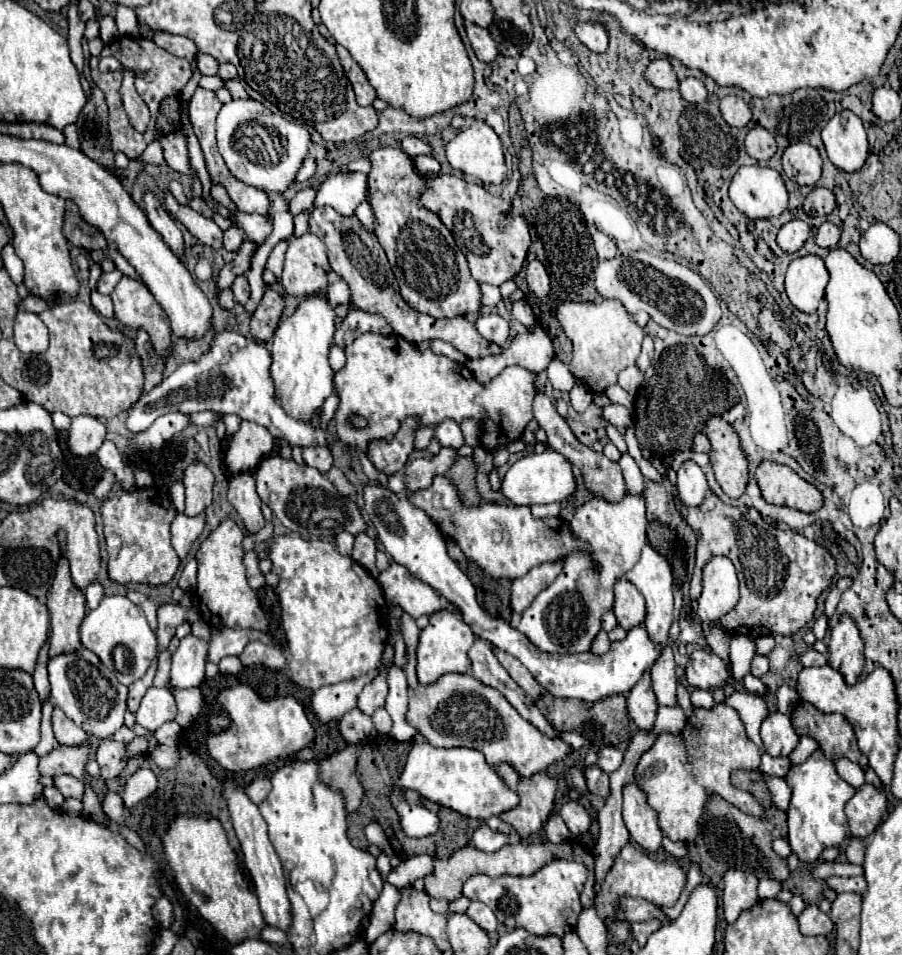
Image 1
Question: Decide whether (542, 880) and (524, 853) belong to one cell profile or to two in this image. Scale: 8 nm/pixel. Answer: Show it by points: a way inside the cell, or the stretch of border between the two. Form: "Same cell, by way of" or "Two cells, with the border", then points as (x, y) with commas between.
Two cells, with the border (474, 875), (487, 874), (493, 877), (505, 875), (529, 876), (537, 872), (542, 866), (552, 862), (552, 860), (564, 859), (573, 861)

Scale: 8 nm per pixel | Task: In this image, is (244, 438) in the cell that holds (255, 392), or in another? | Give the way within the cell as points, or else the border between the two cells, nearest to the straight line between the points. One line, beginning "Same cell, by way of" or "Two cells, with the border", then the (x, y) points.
Two cells, with the border (242, 420), (249, 420), (265, 426), (276, 440)

